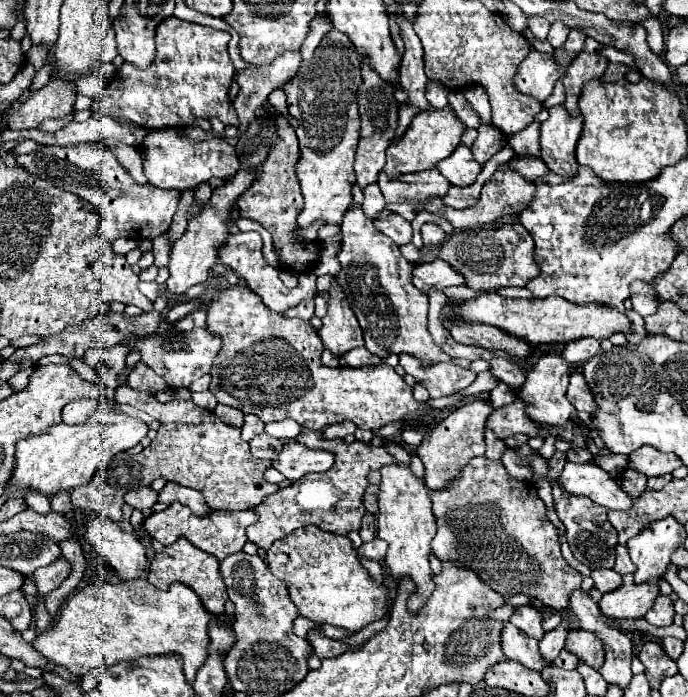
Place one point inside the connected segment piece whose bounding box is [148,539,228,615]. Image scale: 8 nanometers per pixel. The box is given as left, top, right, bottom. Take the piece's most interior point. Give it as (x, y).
(182, 562)

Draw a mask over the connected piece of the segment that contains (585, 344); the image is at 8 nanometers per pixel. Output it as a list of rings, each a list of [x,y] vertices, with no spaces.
[[[584,337],[584,339],[576,339],[572,343],[566,343],[562,357],[568,363],[584,363],[584,361],[592,359],[598,351],[600,351],[600,341],[596,341],[592,337]]]

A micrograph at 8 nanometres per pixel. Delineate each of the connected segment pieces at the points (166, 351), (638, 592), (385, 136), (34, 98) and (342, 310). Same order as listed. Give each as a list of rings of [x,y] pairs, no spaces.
[[[192,329],[192,331],[168,331],[162,335],[146,337],[132,345],[132,349],[138,349],[142,355],[142,361],[152,367],[160,377],[168,381],[170,387],[190,387],[190,383],[206,373],[210,373],[210,367],[214,363],[214,357],[218,355],[222,347],[222,339],[208,329]]]
[[[626,575],[620,589],[608,593],[600,601],[600,611],[614,619],[638,619],[654,605],[658,597],[660,579],[646,581],[642,585],[634,583],[634,575]]]
[[[364,61],[362,69],[364,85],[360,87],[360,119],[362,119],[362,141],[356,151],[356,161],[354,161],[354,171],[356,171],[356,183],[360,189],[368,187],[378,179],[378,173],[384,169],[386,163],[386,147],[390,145],[396,125],[398,125],[398,103],[394,101],[394,87],[382,81]]]
[[[58,75],[50,77],[50,83],[38,91],[34,91],[10,117],[10,129],[36,129],[46,117],[64,117],[72,111],[76,101],[76,85],[66,83],[66,79],[58,79]]]
[[[332,281],[332,287],[328,289],[328,311],[322,317],[322,327],[318,331],[322,343],[326,349],[330,349],[334,355],[342,357],[354,347],[362,347],[362,329],[358,325],[358,319],[346,299],[346,293],[338,285],[338,281]]]

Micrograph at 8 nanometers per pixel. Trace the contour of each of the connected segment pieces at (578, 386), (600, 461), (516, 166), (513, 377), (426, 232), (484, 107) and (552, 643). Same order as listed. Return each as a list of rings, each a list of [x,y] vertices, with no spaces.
[[[572,371],[566,397],[576,407],[576,411],[586,411],[590,415],[598,411],[598,405],[594,403],[594,397],[590,393],[590,387],[586,387],[586,379],[580,371]]]
[[[611,453],[609,455],[593,456],[590,463],[596,464],[606,472],[613,474],[628,467],[628,456]]]
[[[514,157],[508,165],[514,171],[518,171],[522,177],[526,177],[528,181],[534,181],[536,177],[542,177],[548,173],[542,159],[534,159],[534,157]]]
[[[494,357],[488,361],[490,365],[490,373],[494,373],[494,377],[502,383],[506,383],[508,387],[520,387],[526,381],[526,375],[522,373],[522,369],[518,369],[518,365],[510,359],[504,357]]]
[[[424,223],[422,229],[420,229],[420,233],[422,233],[424,245],[426,247],[434,247],[434,249],[440,247],[440,243],[446,239],[446,233],[438,225],[434,225],[434,223]]]
[[[468,87],[464,89],[464,95],[466,99],[470,101],[470,105],[476,109],[476,113],[480,115],[482,123],[486,123],[486,117],[490,117],[490,101],[488,101],[488,95],[482,87]]]
[[[562,619],[562,623],[556,629],[548,631],[544,635],[544,639],[540,641],[540,653],[546,657],[548,663],[552,663],[558,657],[558,653],[564,649],[564,641],[566,641],[566,635],[570,629],[572,629],[572,621]]]

